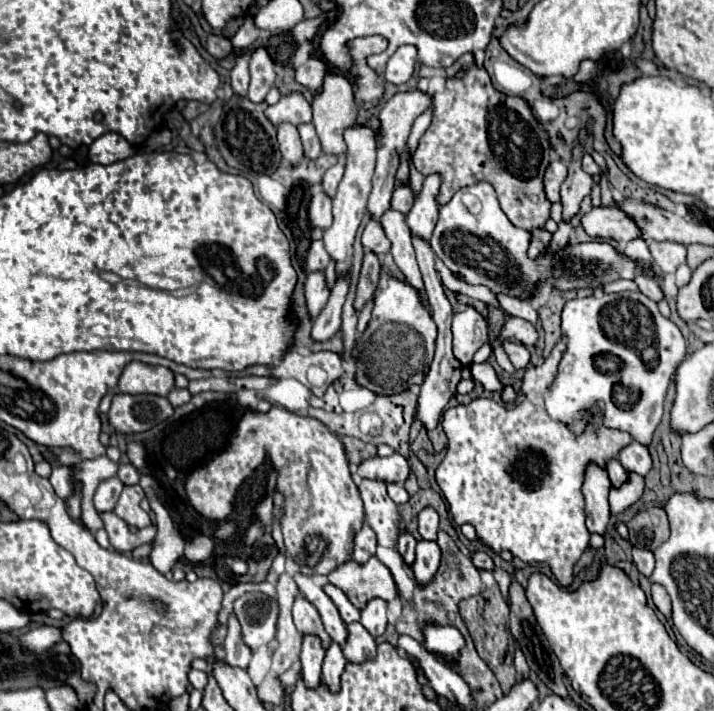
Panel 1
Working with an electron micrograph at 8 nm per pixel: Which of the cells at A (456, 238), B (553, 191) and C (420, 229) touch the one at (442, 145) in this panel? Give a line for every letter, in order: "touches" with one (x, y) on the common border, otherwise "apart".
A: touches (497, 200)
B: touches (543, 184)
C: touches (439, 185)

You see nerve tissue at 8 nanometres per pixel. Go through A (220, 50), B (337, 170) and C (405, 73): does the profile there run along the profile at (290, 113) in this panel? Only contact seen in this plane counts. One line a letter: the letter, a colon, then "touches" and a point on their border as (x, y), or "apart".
A: apart
B: apart
C: apart

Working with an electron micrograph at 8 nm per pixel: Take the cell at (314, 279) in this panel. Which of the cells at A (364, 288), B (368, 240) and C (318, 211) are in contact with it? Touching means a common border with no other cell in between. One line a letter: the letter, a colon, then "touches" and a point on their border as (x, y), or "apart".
A: apart
B: apart
C: apart

